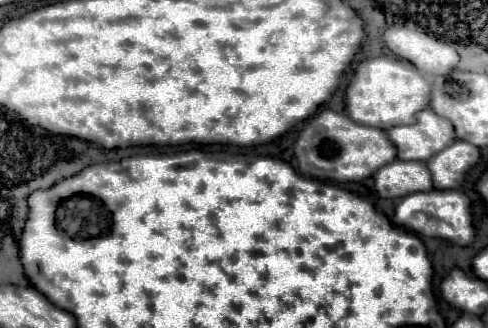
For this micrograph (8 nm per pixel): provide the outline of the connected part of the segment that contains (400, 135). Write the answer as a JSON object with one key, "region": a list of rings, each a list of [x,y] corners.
{"region":[[[431,108],[417,112],[415,124],[393,126],[387,130],[391,144],[397,148],[399,160],[429,160],[433,154],[447,148],[453,140],[453,124],[437,116]]]}

